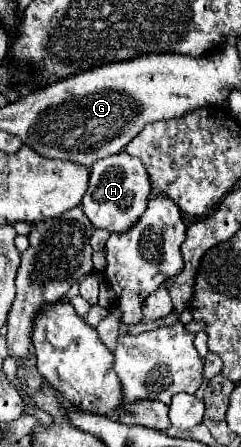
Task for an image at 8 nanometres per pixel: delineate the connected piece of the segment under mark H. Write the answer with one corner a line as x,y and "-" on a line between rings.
119,152
111,158
101,158
91,166
89,190
83,196
83,212
95,228
105,228
109,232
129,230
147,206
151,194
151,180
147,178
147,168
139,158
131,158
127,152

